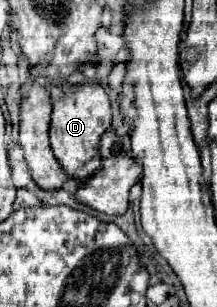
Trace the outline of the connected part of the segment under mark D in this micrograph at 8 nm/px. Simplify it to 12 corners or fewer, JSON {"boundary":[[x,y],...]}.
{"boundary":[[104,88],[54,100],[50,144],[76,182],[100,170],[112,126]]}

